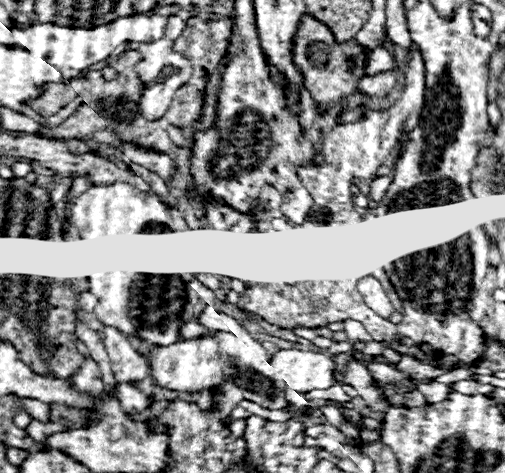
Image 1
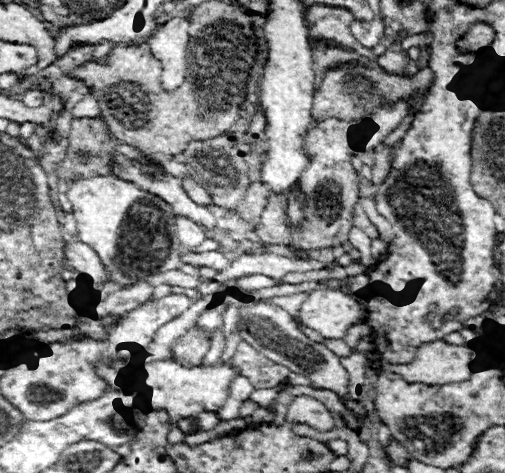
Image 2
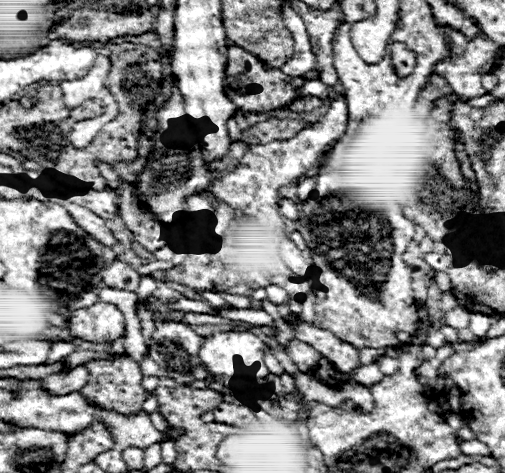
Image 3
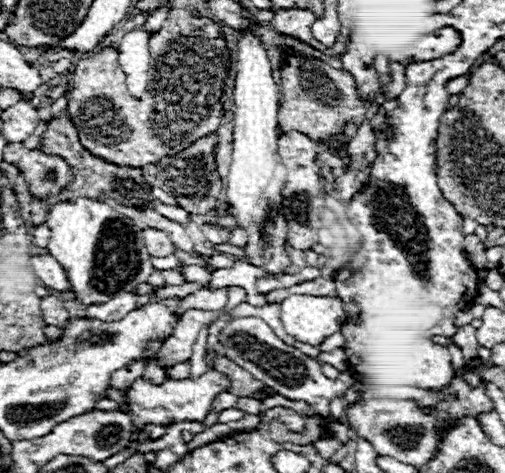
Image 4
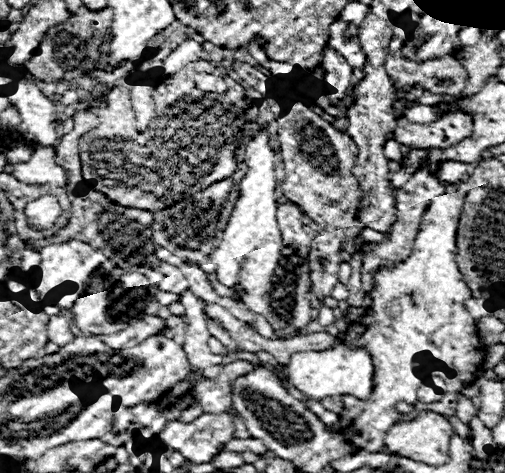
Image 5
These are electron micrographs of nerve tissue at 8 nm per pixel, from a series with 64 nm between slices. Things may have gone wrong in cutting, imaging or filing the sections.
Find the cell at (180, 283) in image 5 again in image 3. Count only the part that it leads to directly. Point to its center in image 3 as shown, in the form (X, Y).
(120, 277)

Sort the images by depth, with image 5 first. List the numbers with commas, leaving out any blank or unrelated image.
5, 4, 2, 3, 1

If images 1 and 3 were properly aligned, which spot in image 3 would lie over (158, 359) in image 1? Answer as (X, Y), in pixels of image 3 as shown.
(64, 319)

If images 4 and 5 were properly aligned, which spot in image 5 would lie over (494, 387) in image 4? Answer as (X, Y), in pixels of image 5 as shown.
(487, 468)

